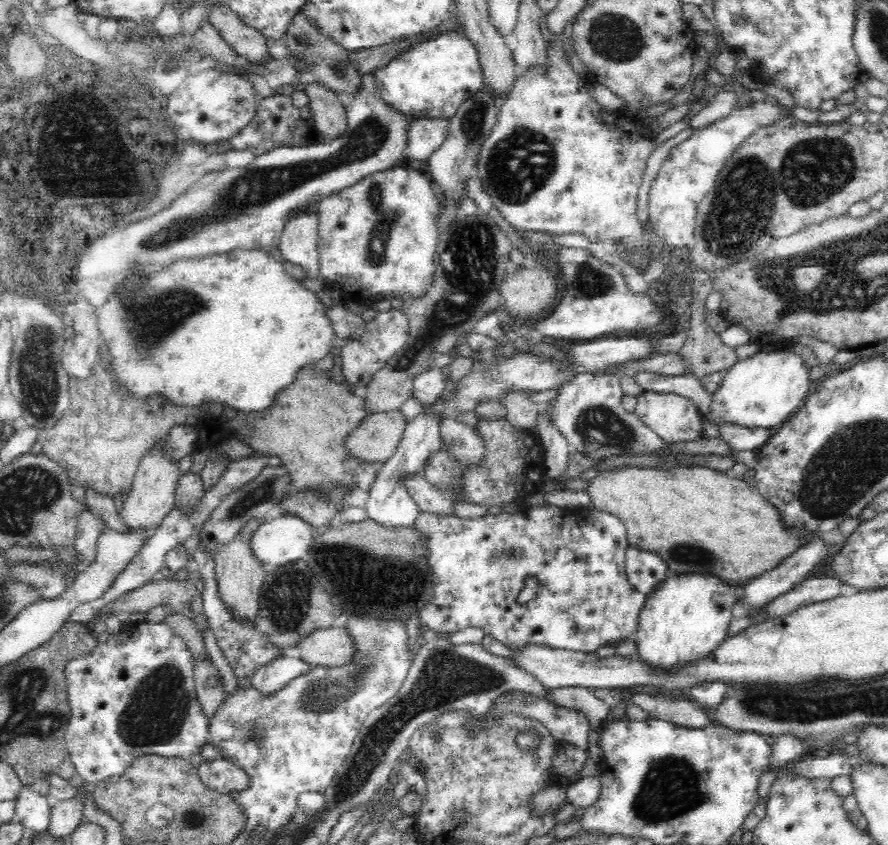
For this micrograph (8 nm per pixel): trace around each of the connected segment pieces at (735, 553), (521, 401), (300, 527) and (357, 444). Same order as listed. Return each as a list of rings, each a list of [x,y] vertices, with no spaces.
[[[626,466],[599,472],[587,482],[586,494],[591,505],[618,517],[627,529],[630,547],[656,553],[667,566],[668,577],[689,575],[691,572],[714,576],[724,584],[742,586],[762,573],[782,564],[786,558],[816,540],[822,540],[818,531],[792,529],[784,523],[782,511],[758,493],[752,493],[748,483],[724,471],[708,467],[678,466],[667,470]]]
[[[512,391],[505,398],[504,407],[506,419],[514,428],[538,435],[536,420],[539,405],[530,401],[521,391]]]
[[[282,514],[271,521],[262,521],[252,533],[254,555],[266,570],[305,558],[317,533],[295,514]]]
[[[400,409],[368,414],[346,438],[346,446],[367,463],[384,464],[397,449],[406,425]]]

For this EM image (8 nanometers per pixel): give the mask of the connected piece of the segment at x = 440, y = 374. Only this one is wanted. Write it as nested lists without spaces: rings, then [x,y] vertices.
[[[434,366],[426,372],[417,374],[412,385],[412,394],[424,405],[432,405],[443,392],[450,388],[446,383],[446,371]]]

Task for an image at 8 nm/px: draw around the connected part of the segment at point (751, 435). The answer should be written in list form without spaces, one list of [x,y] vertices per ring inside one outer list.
[[[736,425],[720,426],[720,437],[734,451],[753,451],[760,449],[772,431],[763,428],[739,428]]]

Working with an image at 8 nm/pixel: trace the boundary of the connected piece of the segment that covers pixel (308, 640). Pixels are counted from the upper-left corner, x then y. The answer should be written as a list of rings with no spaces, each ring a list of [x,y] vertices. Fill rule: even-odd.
[[[330,626],[308,633],[297,646],[302,651],[302,661],[310,667],[334,668],[352,664],[357,653],[357,644],[347,627]]]

